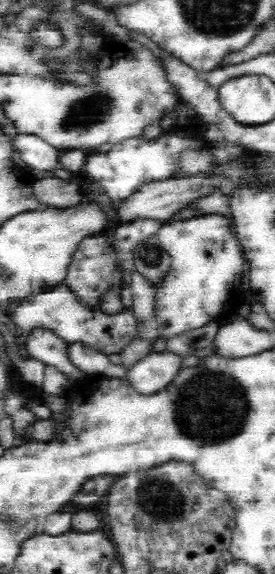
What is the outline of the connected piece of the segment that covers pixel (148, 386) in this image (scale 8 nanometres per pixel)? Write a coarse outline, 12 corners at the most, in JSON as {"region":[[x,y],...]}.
{"region":[[173,353],[133,364],[121,381],[139,396],[163,390],[181,368]]}

